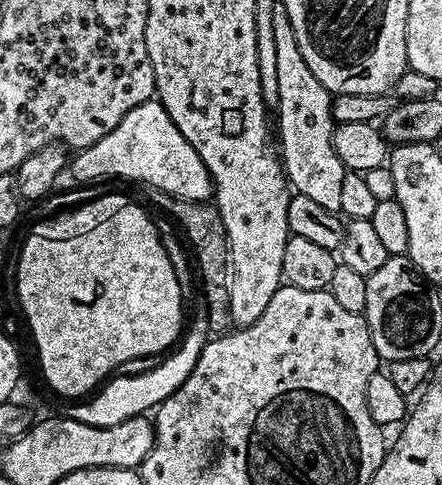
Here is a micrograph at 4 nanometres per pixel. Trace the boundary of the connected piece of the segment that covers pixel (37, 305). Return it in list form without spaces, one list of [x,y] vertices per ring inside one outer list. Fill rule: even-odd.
[[[105,192],[92,201],[86,201],[56,218],[58,218],[57,221],[52,221],[49,225],[38,226],[36,233],[30,234],[25,239],[24,246],[20,249],[20,262],[16,265],[16,293],[20,296],[20,305],[24,308],[25,319],[28,320],[28,329],[32,332],[32,341],[36,344],[37,355],[40,356],[40,369],[44,372],[49,387],[54,392],[68,397],[64,399],[80,399],[91,394],[97,386],[109,380],[117,371],[123,370],[120,369],[123,365],[128,365],[131,361],[138,360],[139,357],[152,357],[155,353],[163,354],[171,350],[182,337],[180,324],[184,321],[186,302],[180,294],[178,279],[174,276],[174,267],[170,267],[166,247],[162,247],[160,229],[152,222],[151,215],[138,202],[131,201],[130,198],[123,197],[120,193],[106,194]]]

